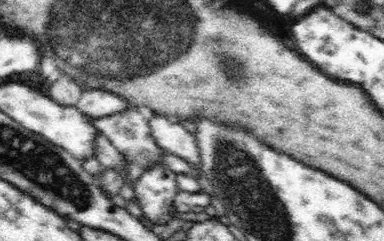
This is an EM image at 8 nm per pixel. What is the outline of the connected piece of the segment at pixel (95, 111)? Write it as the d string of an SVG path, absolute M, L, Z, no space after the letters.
M102 88L84 89L76 105L88 119L112 115L124 111L128 106L128 100Z

